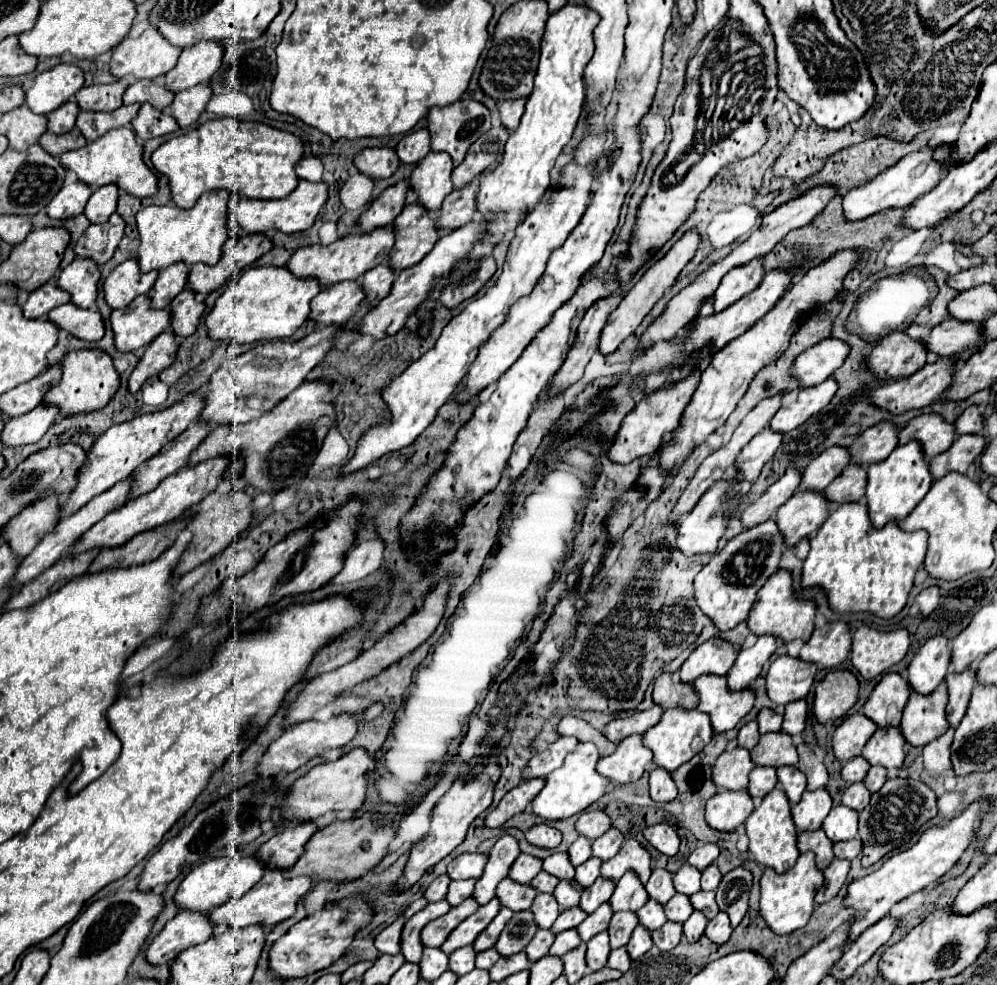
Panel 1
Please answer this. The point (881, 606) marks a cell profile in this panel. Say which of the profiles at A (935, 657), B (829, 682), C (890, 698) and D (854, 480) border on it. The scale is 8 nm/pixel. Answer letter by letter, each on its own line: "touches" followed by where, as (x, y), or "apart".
A: apart
B: apart
C: apart
D: touches (850, 502)

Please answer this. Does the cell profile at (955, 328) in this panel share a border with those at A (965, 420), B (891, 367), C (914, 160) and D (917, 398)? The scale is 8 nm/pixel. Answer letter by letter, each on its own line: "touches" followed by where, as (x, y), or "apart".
A: apart
B: touches (924, 347)
C: apart
D: touches (942, 355)

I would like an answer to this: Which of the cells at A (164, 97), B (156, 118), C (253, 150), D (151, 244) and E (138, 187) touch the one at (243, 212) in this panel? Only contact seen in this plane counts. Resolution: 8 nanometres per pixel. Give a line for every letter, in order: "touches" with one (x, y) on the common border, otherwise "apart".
A: apart
B: apart
C: touches (269, 198)
D: touches (228, 222)
E: apart

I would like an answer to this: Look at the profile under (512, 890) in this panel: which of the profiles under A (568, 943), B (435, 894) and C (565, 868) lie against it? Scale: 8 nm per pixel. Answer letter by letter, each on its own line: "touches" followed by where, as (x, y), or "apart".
A: apart
B: apart
C: apart

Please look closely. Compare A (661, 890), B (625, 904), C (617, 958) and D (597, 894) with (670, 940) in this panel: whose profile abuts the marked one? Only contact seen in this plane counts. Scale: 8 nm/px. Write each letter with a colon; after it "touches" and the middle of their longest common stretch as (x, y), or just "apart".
A: apart
B: apart
C: apart
D: apart

